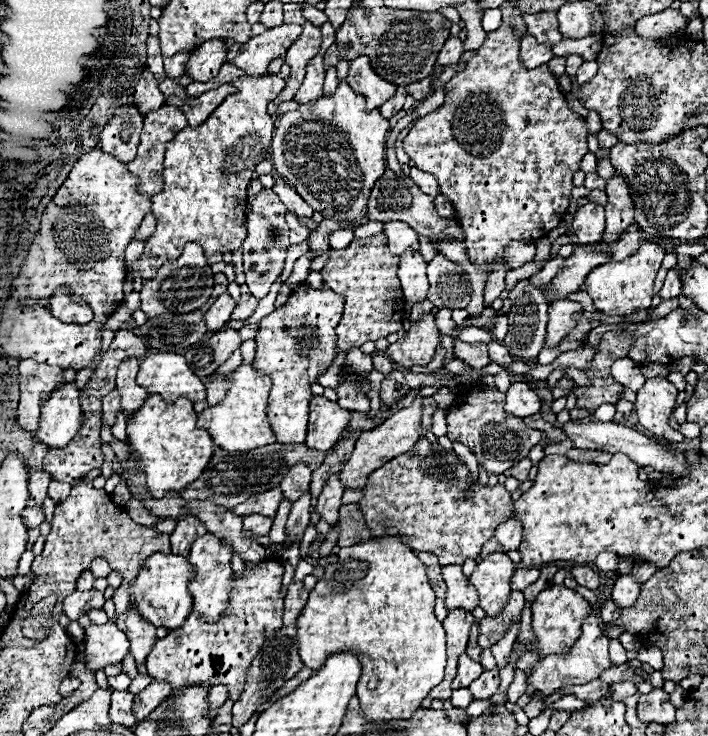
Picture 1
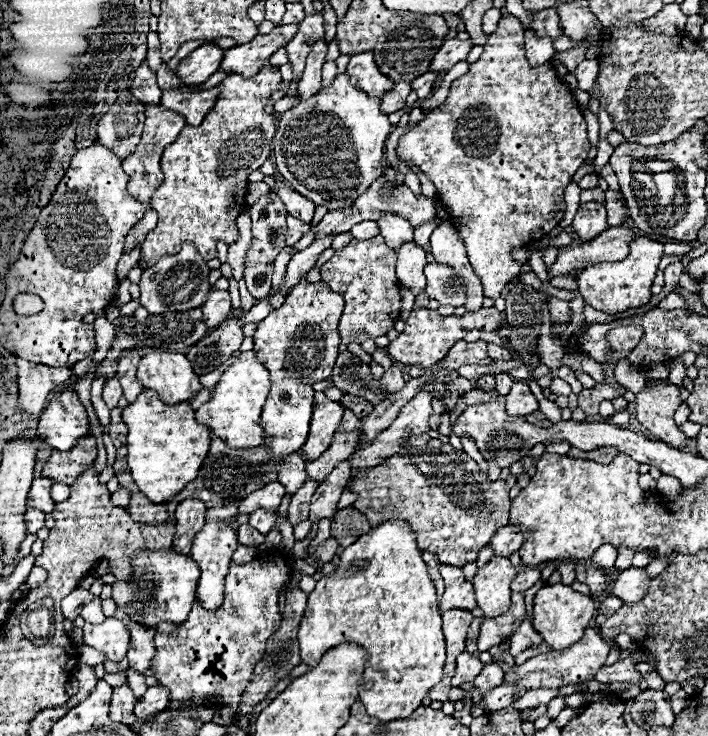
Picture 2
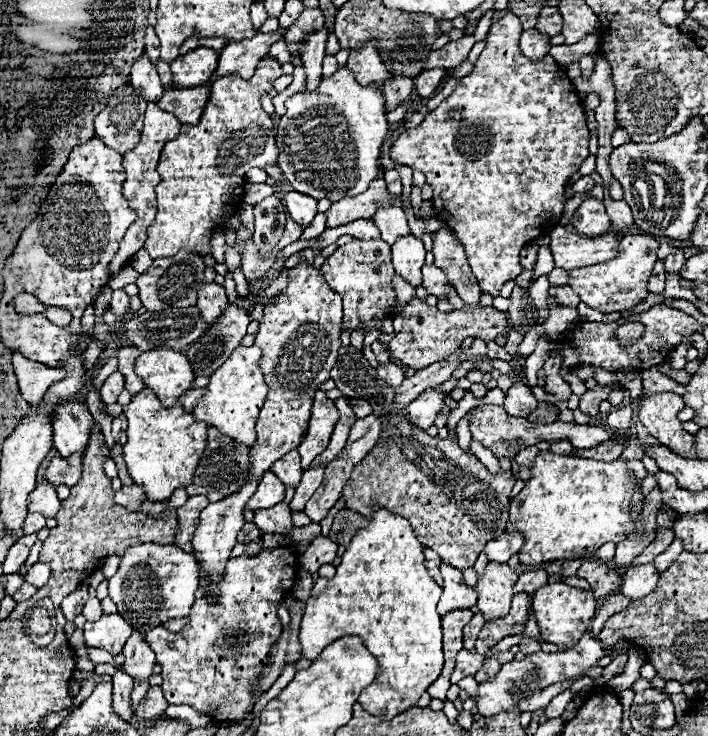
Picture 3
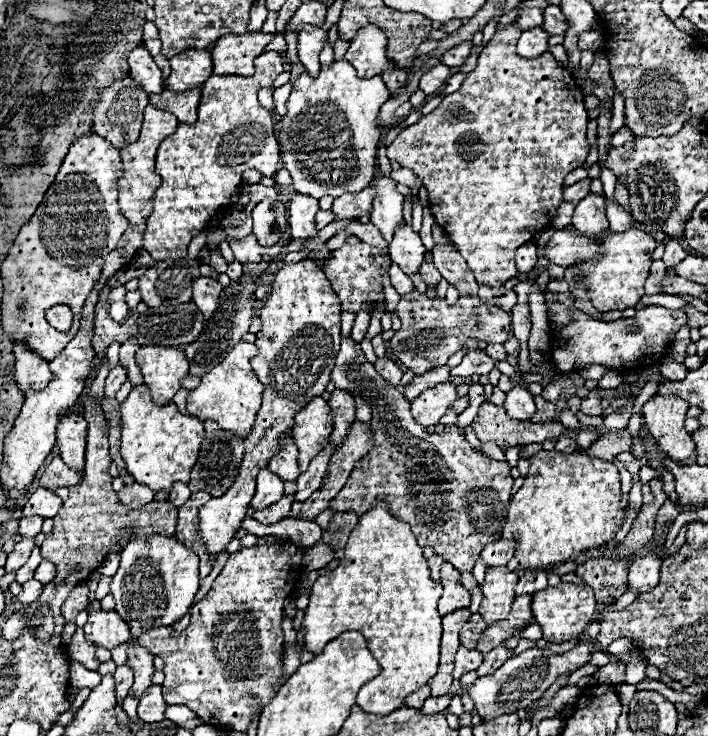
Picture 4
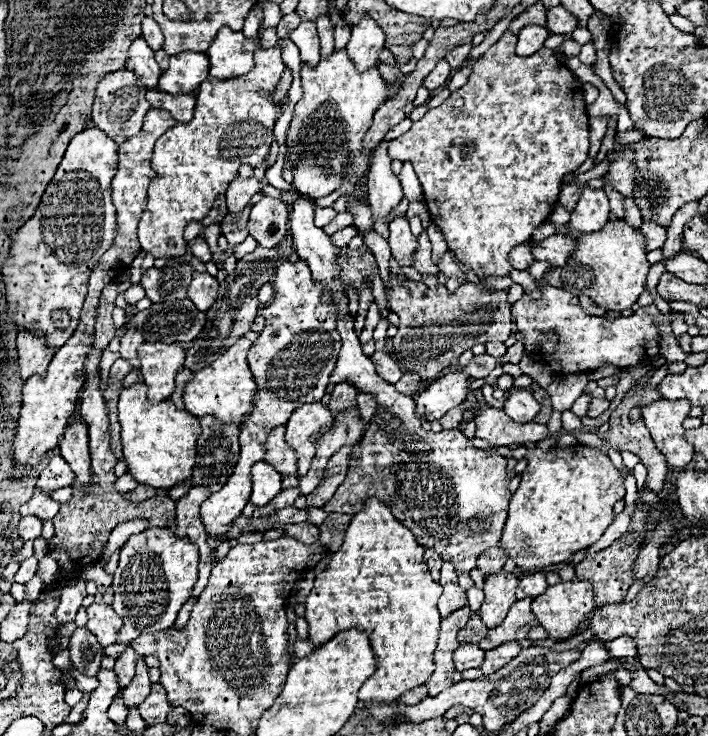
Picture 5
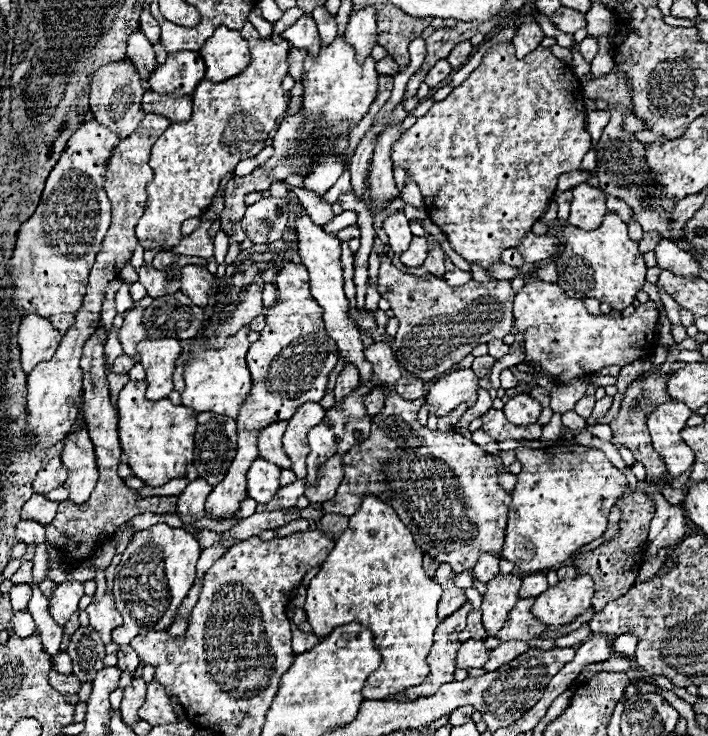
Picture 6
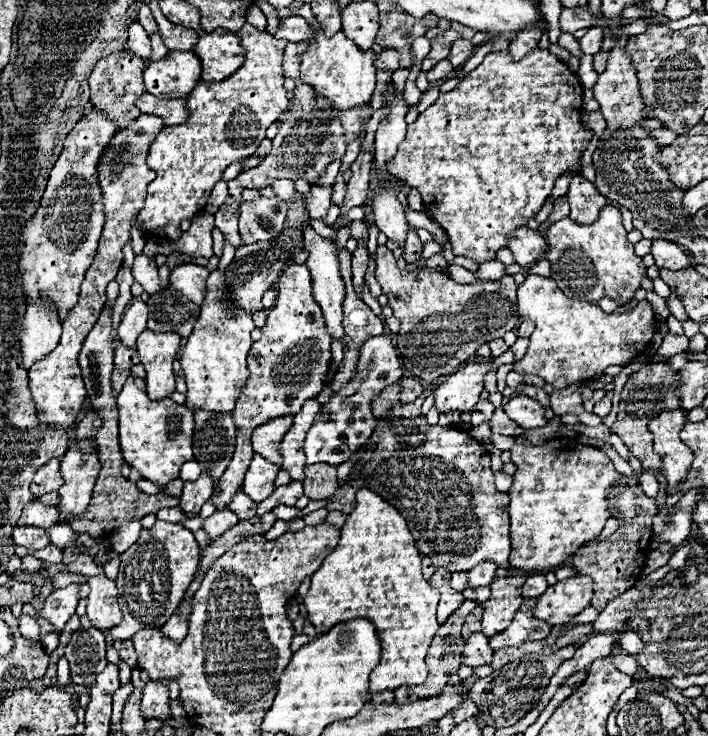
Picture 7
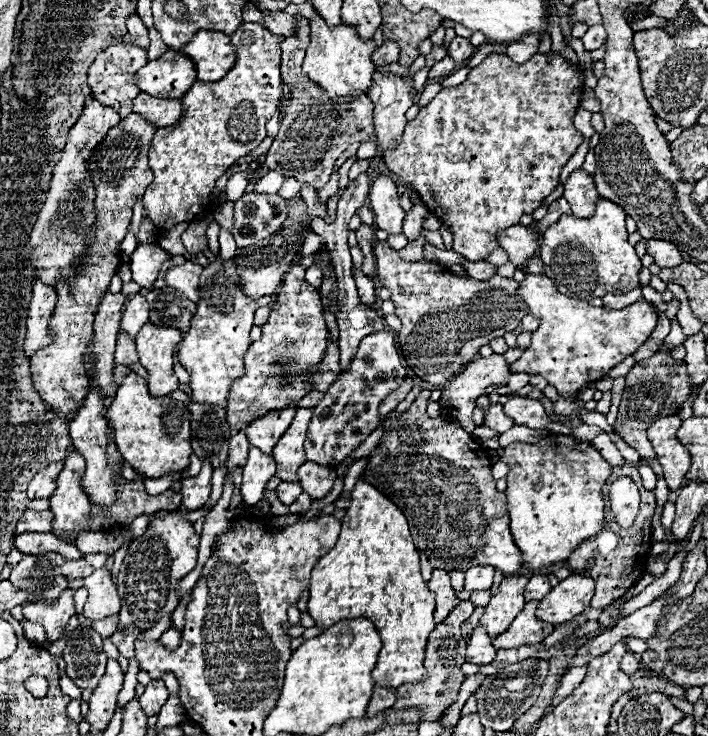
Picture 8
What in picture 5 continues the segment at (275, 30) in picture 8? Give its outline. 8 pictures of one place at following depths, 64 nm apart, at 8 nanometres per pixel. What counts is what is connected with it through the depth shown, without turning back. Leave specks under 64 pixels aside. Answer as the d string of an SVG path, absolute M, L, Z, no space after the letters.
M301 22L290 33L290 39L298 47L301 60L308 62L310 66L316 66L316 62L320 60L320 39L318 32L314 30L314 22Z

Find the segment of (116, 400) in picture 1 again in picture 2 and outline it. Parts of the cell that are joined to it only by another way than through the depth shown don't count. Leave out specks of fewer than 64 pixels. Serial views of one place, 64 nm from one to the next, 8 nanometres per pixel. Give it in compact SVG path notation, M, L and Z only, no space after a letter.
M114 374L114 376L106 382L106 386L104 386L104 402L106 402L106 406L108 406L108 408L114 408L114 406L118 404L120 396L122 396L120 378L118 378L118 374Z

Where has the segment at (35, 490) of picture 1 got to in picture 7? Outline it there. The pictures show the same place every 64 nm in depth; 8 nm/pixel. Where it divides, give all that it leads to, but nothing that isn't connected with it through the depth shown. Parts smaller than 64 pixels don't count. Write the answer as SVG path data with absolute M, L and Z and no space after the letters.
M34 500L28 506L24 506L24 512L18 520L18 526L40 526L40 528L48 530L56 522L58 522L56 506L44 506Z

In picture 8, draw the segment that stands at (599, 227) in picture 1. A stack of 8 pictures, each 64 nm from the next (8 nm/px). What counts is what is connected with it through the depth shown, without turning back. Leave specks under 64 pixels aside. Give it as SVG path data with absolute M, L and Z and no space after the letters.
M574 170L564 182L564 198L570 202L572 214L578 218L588 218L588 214L596 208L596 198L600 196L594 188L592 176L584 170Z

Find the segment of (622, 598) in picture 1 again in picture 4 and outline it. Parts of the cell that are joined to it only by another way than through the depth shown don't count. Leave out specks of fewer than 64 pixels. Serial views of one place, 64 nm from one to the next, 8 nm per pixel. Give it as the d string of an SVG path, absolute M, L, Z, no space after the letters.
M646 552L642 558L634 558L628 570L628 586L630 590L642 594L644 590L652 590L652 586L656 586L658 576L660 576L660 558L656 558L656 552Z

